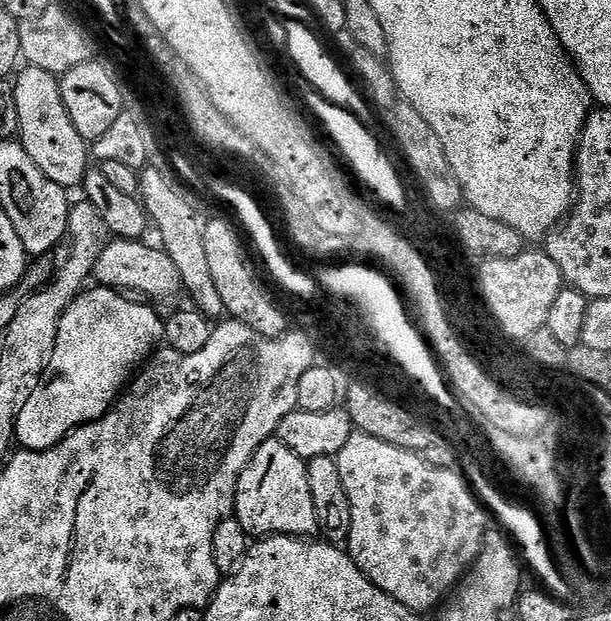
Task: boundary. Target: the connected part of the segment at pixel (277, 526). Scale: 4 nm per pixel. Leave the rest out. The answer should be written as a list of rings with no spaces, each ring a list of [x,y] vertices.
[[[271,438],[262,443],[256,454],[248,462],[248,466],[240,474],[238,489],[234,499],[233,515],[244,526],[246,535],[251,538],[265,538],[268,536],[297,536],[310,538],[318,532],[316,506],[312,506],[312,489],[308,486],[307,461],[292,454],[284,442]]]

